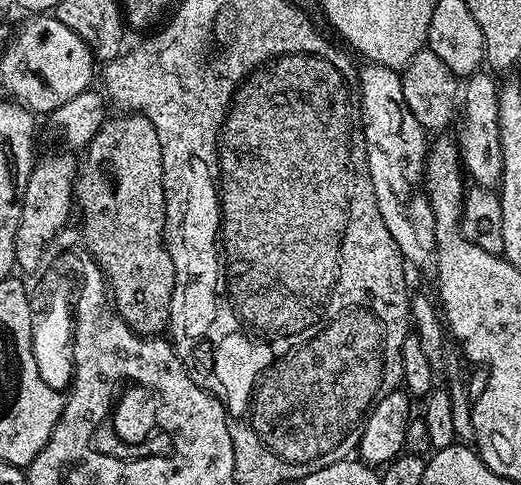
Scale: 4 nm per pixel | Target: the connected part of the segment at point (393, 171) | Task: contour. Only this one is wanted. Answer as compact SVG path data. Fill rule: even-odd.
M364 63L359 68L359 109L363 123L363 138L367 144L369 178L373 182L373 194L377 198L377 210L397 242L397 250L408 265L430 269L435 259L434 231L419 232L413 217L407 213L407 199L415 183L425 176L425 161L429 147L428 133L413 118L413 110L405 106L405 90L402 75L394 68L380 64Z

